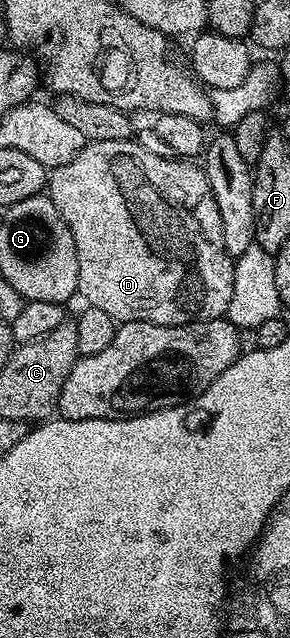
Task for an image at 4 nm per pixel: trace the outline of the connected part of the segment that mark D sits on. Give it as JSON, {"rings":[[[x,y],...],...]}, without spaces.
{"rings":[[[132,138],[122,140],[98,140],[88,142],[66,164],[55,167],[49,173],[46,183],[46,196],[58,208],[62,220],[74,236],[74,248],[78,252],[78,294],[87,305],[106,312],[117,324],[125,322],[149,322],[163,326],[181,326],[191,322],[205,322],[211,318],[222,318],[227,315],[230,296],[234,292],[234,259],[228,255],[222,240],[222,216],[218,216],[218,204],[210,188],[207,176],[195,161],[181,160],[173,156],[156,156],[142,148]]]}

